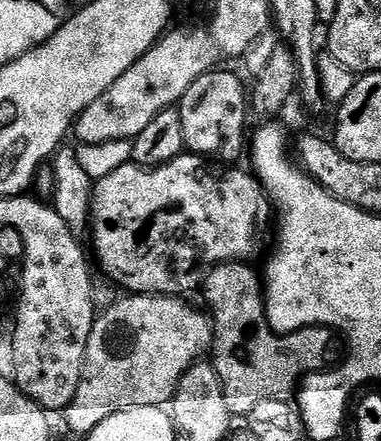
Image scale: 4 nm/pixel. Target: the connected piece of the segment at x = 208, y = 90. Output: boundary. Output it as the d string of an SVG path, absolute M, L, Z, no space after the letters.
M215 69L196 77L188 85L188 93L176 104L180 113L180 126L184 129L184 145L191 155L211 157L226 143L229 135L238 135L242 131L242 122L246 119L248 107L248 87L242 84L241 74Z

